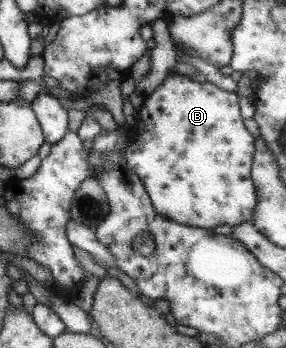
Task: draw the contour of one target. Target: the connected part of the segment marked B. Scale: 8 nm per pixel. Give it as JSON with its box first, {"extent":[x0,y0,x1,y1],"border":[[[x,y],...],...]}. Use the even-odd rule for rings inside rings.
{"extent":[122,73,259,230],"border":[[[175,73],[153,94],[143,96],[138,121],[125,132],[128,147],[122,152],[144,181],[159,216],[204,230],[253,220],[259,199],[251,181],[256,141],[243,125],[237,95],[233,105],[231,95],[215,87],[203,89],[201,83]]]}

